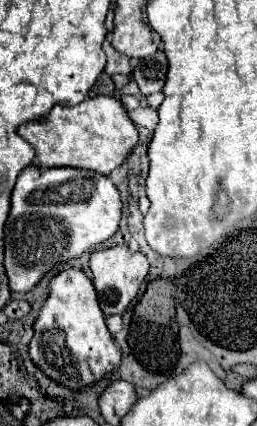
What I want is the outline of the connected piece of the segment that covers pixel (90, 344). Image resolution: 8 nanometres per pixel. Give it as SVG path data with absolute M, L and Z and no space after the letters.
M69 268L51 280L49 298L35 320L33 330L35 334L29 344L31 362L35 362L45 376L55 380L55 384L63 384L73 392L101 382L115 372L119 360L123 360L111 332L107 330L97 292L87 274L77 268Z

